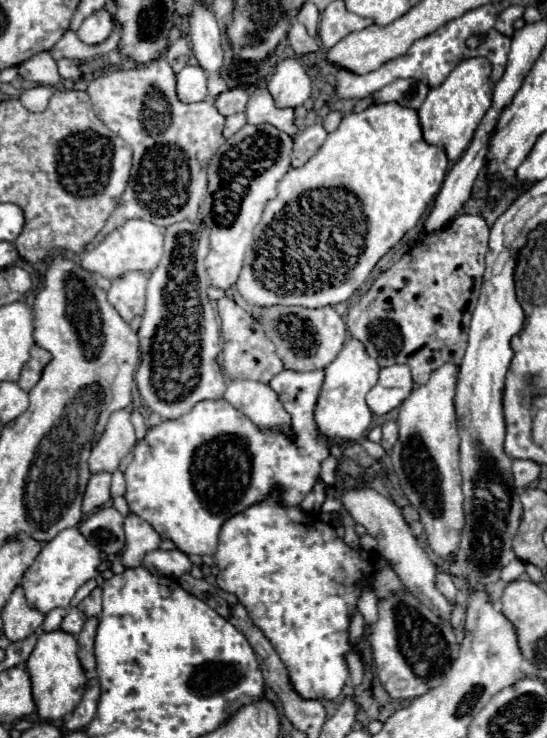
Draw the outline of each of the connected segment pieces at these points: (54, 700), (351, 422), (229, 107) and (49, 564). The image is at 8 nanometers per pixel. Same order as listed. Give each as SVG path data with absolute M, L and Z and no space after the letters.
M54 630L48 634L42 634L36 642L36 648L32 650L32 654L26 660L26 668L28 674L32 678L32 696L34 696L34 704L38 710L38 716L46 722L54 722L54 720L62 720L66 714L70 714L82 694L84 694L84 684L86 684L86 676L84 670L78 662L78 644L74 636L68 636L66 632Z
M350 338L338 356L324 368L324 382L314 408L314 422L318 430L328 438L344 438L344 440L360 440L366 436L366 430L372 422L372 412L364 400L366 392L376 384L380 366L374 358L368 356L364 344L360 340Z
M232 88L224 94L220 94L216 98L216 108L222 116L230 116L230 114L236 114L236 112L242 112L246 102L248 102L248 92L242 90L242 88Z
M66 528L62 530L54 540L44 544L40 554L36 556L34 564L24 572L22 578L22 588L28 598L28 604L44 614L48 614L54 608L68 608L70 600L74 598L76 590L90 578L98 576L98 566L100 566L100 550L92 546L78 530Z

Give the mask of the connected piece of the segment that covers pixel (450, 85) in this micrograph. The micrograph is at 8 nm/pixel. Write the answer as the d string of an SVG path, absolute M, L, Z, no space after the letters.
M484 58L462 60L438 88L432 88L428 92L424 104L418 108L422 138L428 144L442 148L448 160L458 160L466 152L476 126L480 124L482 116L490 108L490 102L492 102L490 72L492 72L492 66Z

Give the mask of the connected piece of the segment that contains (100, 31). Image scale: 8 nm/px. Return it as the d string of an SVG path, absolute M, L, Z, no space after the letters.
M100 10L82 22L82 26L78 28L78 38L84 44L100 44L110 36L112 28L114 28L112 16L106 10Z

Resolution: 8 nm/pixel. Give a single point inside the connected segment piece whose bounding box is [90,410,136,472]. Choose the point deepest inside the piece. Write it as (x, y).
(118, 439)

